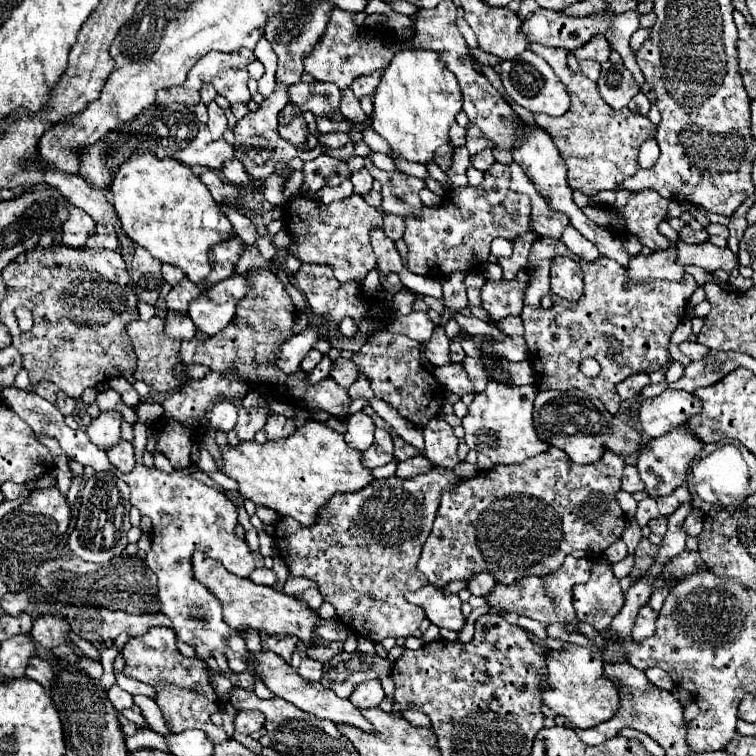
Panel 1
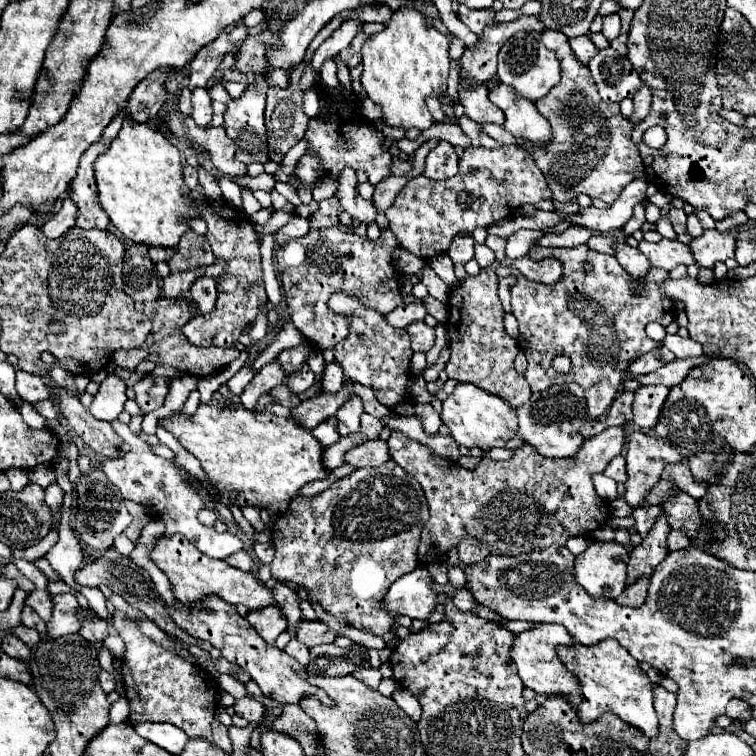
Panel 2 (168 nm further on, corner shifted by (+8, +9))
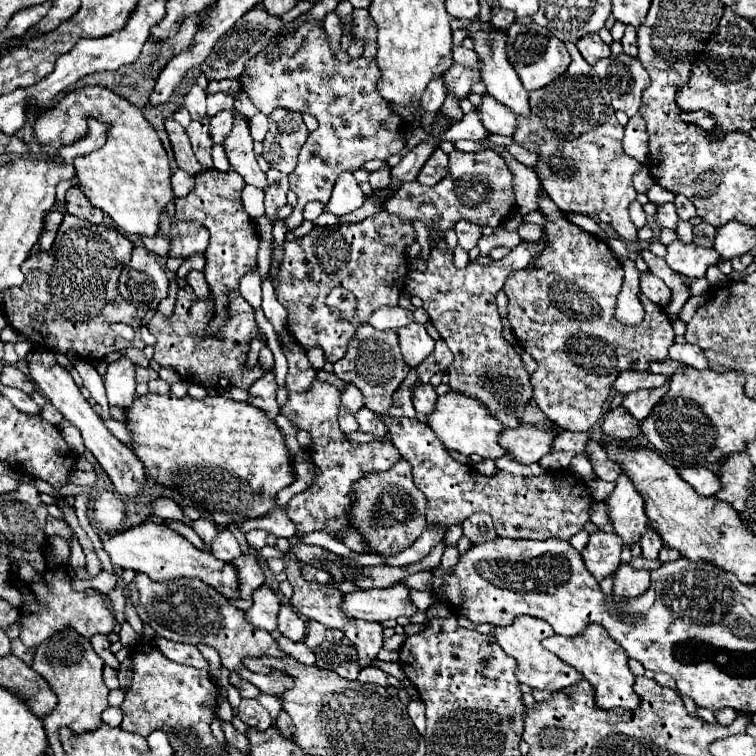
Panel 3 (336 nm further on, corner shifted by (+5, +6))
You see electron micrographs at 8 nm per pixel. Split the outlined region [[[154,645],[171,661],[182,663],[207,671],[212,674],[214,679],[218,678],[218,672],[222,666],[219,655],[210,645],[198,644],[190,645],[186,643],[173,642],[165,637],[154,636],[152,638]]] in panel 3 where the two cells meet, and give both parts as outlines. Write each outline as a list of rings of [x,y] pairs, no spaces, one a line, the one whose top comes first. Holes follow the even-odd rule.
[[[156,635],[152,639],[154,645],[159,649],[159,651],[161,651],[161,653],[163,653],[163,655],[165,655],[165,657],[167,657],[167,659],[212,674],[211,666],[208,661],[203,658],[203,655],[201,655],[201,652],[199,652],[196,645],[173,642],[165,639],[165,637]]]
[[[198,644],[196,647],[198,647],[203,658],[206,659],[211,666],[212,676],[214,679],[217,679],[219,675],[218,672],[222,666],[218,653],[216,650],[213,650],[213,647],[210,647],[210,645]]]

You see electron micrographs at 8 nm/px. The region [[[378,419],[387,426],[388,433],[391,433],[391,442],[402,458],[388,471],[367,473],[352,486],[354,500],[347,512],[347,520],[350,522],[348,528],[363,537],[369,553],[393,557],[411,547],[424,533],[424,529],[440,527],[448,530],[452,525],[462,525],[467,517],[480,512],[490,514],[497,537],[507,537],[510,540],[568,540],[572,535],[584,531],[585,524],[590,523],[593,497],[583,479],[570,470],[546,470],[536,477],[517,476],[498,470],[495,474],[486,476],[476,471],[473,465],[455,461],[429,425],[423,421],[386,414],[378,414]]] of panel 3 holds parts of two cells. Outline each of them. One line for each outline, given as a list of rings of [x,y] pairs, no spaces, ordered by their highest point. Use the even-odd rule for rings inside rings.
[[[378,414],[378,419],[387,426],[391,442],[411,465],[413,482],[425,494],[428,528],[448,530],[452,525],[462,525],[470,515],[482,512],[490,514],[497,537],[546,541],[552,538],[568,540],[584,531],[585,524],[590,523],[593,497],[583,479],[570,470],[546,470],[536,477],[517,476],[498,470],[486,476],[476,471],[473,465],[455,461],[423,421],[386,414]]]
[[[401,458],[391,469],[367,473],[353,486],[354,500],[347,512],[348,528],[363,537],[369,553],[393,557],[421,537],[426,523],[427,499],[413,482],[410,463]]]

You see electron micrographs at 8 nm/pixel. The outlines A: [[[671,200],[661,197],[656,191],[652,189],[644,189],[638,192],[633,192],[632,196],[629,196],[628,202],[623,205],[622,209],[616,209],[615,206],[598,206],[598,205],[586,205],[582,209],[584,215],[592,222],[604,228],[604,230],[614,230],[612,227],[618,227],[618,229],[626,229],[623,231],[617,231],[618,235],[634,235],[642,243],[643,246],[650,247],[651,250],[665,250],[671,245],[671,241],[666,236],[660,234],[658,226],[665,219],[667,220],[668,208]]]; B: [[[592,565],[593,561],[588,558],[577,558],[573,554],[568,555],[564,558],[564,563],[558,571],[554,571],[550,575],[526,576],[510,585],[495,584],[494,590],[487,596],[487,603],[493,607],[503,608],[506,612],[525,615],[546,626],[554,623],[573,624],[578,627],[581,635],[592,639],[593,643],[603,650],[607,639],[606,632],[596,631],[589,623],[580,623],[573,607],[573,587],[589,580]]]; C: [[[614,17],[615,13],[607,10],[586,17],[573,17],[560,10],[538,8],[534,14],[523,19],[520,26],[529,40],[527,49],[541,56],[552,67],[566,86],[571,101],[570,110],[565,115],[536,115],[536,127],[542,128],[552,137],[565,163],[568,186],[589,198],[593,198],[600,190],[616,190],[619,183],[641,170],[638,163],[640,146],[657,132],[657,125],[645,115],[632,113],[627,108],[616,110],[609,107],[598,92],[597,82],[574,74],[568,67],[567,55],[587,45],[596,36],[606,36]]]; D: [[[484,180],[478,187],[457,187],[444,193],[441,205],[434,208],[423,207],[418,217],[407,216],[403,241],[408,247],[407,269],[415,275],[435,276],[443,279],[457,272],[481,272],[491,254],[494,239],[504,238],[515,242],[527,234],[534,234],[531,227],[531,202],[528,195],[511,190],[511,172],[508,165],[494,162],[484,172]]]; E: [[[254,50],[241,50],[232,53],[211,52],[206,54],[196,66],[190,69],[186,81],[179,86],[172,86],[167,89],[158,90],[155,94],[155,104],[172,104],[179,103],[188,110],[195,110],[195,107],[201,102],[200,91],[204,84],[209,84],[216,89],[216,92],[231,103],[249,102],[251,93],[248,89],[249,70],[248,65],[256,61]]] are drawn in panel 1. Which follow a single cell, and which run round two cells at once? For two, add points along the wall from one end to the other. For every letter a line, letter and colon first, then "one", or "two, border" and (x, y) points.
A: one
B: one
C: two, border (529, 42), (533, 41), (545, 46), (560, 47), (570, 52)
D: one
E: one

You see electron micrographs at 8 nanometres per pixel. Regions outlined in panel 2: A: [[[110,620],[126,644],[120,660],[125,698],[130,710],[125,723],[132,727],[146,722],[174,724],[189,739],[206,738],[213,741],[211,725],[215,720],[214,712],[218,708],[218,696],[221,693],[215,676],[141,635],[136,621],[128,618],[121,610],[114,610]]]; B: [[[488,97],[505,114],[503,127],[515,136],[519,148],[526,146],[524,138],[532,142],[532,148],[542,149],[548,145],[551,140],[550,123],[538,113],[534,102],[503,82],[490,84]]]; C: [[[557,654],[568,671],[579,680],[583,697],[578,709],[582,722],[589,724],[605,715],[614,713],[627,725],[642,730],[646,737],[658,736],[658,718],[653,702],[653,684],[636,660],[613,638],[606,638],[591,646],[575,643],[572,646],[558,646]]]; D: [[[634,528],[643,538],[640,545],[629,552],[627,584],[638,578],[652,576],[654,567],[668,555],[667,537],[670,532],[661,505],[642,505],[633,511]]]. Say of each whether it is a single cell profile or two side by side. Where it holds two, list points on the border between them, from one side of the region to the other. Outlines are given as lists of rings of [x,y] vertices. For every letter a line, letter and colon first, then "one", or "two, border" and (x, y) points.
A: one
B: one
C: one
D: two, border (662, 515), (656, 519), (645, 535), (645, 538)

